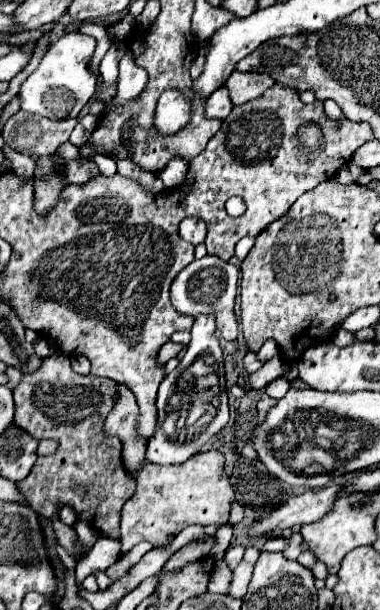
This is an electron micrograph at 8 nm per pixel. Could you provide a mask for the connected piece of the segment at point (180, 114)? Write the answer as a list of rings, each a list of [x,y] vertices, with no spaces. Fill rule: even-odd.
[[[165,90],[155,112],[155,126],[161,134],[173,134],[189,122],[191,96],[181,96],[177,90]]]

